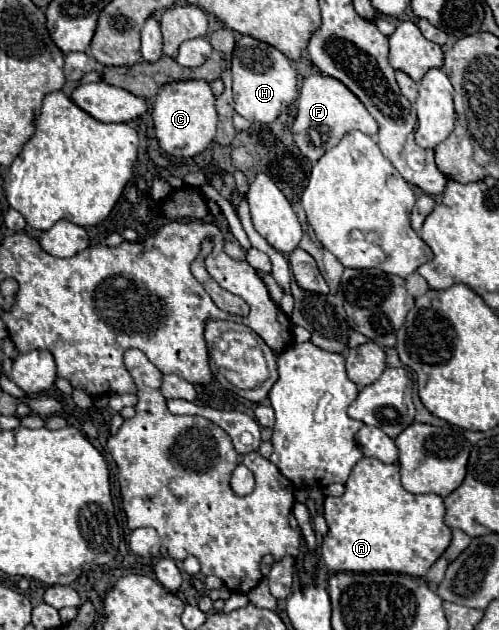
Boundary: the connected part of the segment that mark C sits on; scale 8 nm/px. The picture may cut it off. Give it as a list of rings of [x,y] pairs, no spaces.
[[[205,80],[171,82],[159,90],[151,118],[155,122],[155,136],[159,140],[159,146],[168,155],[179,159],[193,157],[203,152],[215,138],[217,132],[215,96]]]

